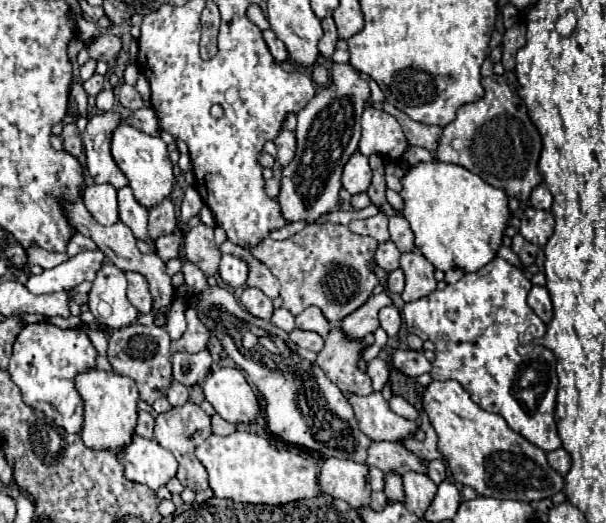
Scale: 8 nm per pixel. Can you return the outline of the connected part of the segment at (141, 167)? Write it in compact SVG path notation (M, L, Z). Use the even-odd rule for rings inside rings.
M121 125L113 133L111 153L113 153L113 159L119 165L119 169L129 179L129 187L133 189L135 199L145 209L155 207L155 203L161 203L167 195L171 195L173 183L175 183L175 173L173 173L171 159L167 155L167 145L161 137L147 135L139 129L135 129L133 125Z

